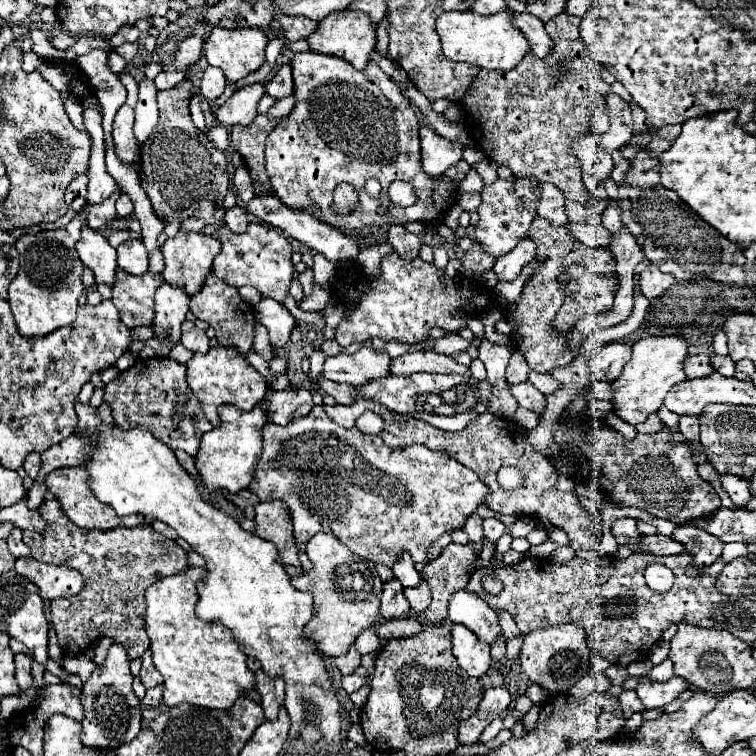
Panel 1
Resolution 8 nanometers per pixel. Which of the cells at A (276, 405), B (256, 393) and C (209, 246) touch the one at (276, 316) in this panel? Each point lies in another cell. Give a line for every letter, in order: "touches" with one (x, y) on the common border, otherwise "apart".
A: apart
B: apart
C: apart

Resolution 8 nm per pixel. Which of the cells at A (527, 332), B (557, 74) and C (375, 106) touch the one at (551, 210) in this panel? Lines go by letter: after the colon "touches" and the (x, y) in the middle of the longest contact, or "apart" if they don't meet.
A: touches (551, 220)
B: touches (557, 187)
C: apart

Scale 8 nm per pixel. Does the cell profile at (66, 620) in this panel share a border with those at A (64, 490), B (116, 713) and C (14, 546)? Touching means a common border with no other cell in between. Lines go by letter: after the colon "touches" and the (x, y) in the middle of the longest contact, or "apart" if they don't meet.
A: touches (94, 530)
B: touches (122, 648)
C: touches (25, 544)

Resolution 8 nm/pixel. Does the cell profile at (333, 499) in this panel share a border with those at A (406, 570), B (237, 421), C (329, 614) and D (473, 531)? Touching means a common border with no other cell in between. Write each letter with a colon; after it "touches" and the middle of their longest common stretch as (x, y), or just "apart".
A: touches (399, 555)
B: touches (260, 455)
C: touches (343, 543)
D: touches (468, 519)

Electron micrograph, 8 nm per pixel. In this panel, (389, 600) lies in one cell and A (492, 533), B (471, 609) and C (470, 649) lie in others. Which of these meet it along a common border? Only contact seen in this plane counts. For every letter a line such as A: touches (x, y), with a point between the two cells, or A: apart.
A: apart
B: apart
C: apart

